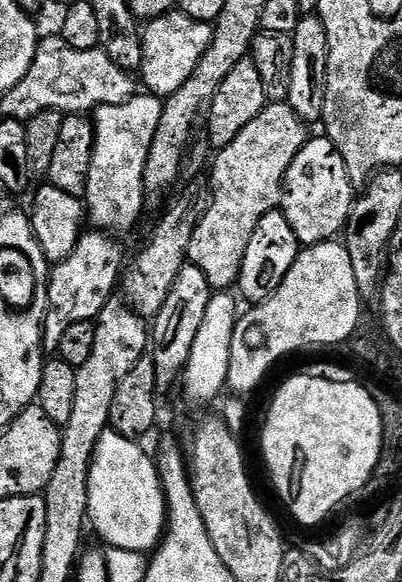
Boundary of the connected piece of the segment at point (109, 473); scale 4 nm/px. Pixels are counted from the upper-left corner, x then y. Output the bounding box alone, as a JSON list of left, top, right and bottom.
[87,430,165,554]

